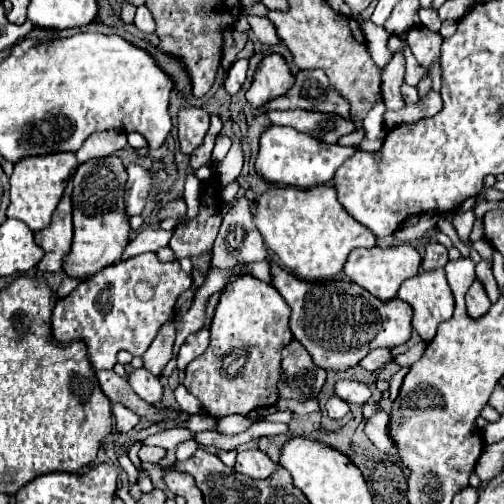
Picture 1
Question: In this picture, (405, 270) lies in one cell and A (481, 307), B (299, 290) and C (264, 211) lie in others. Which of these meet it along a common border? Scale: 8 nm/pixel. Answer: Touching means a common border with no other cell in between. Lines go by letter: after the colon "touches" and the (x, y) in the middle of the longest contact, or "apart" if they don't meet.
A: apart
B: touches (368, 290)
C: touches (352, 250)

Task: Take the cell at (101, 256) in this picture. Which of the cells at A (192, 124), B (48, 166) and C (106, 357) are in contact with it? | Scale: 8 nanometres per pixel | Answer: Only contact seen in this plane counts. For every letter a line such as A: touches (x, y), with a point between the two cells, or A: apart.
A: apart
B: touches (75, 171)
C: touches (100, 270)

